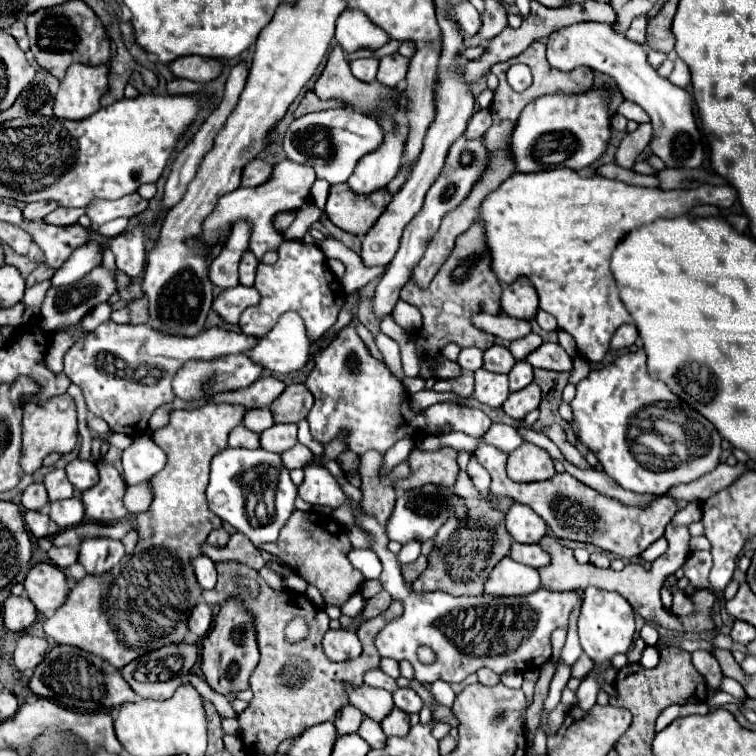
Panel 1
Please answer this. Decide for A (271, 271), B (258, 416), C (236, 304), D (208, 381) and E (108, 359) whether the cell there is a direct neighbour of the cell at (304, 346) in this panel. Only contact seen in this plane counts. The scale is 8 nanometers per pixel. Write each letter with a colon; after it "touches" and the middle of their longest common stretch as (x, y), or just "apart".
A: touches (298, 315)
B: apart
C: apart
D: touches (253, 360)
E: touches (253, 346)

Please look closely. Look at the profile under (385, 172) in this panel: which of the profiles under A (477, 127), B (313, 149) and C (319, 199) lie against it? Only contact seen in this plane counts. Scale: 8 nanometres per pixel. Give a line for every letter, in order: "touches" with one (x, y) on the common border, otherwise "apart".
A: apart
B: touches (365, 155)
C: apart

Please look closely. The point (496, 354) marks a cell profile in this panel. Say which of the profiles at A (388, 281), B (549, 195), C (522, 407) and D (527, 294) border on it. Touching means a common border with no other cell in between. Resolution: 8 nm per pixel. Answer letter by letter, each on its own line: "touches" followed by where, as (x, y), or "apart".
A: apart
B: apart
C: apart
D: apart

